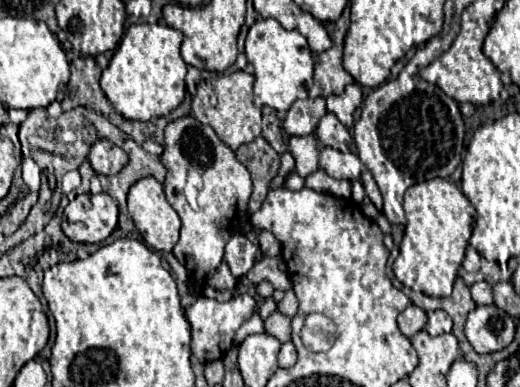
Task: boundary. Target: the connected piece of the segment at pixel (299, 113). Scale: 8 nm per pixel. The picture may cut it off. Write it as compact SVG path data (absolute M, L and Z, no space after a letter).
M324 98L296 100L284 118L284 130L290 136L308 136L316 130L324 114L326 114Z

